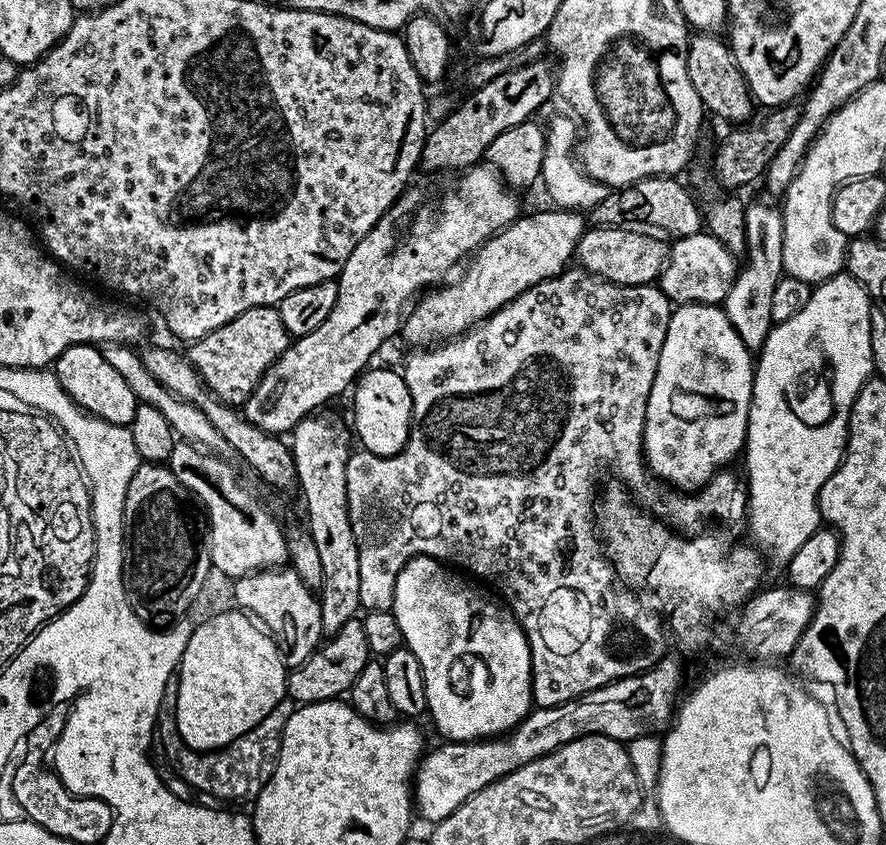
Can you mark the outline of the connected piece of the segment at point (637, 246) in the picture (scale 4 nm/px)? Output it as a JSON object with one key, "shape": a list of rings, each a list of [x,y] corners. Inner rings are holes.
{"shape":[[[635,227],[593,228],[582,234],[576,247],[575,263],[591,276],[601,276],[612,284],[638,286],[659,281],[664,265],[668,262],[669,245],[659,235],[649,234]]]}

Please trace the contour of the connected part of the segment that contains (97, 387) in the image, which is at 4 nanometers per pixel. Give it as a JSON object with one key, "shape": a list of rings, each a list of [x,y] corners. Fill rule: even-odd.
{"shape":[[[70,346],[54,361],[54,371],[58,382],[62,382],[62,390],[70,394],[70,398],[79,408],[111,424],[131,425],[138,403],[137,396],[126,384],[126,379],[106,362],[96,346]]]}

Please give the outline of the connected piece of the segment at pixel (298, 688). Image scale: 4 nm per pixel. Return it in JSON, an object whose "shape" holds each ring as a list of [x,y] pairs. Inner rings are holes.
{"shape":[[[357,618],[346,622],[341,630],[321,643],[302,668],[295,668],[289,673],[287,695],[299,705],[337,699],[351,689],[354,679],[361,673],[369,658],[363,621]]]}

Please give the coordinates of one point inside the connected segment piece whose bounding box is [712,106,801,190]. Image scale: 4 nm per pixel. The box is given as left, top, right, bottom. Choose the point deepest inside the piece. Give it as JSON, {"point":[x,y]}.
{"point":[742,157]}

